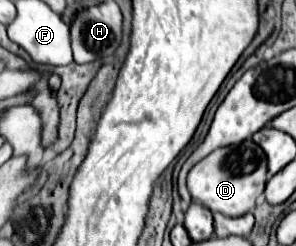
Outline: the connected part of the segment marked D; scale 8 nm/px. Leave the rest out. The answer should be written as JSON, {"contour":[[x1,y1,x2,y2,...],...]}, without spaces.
{"contour":[[247,138,241,144,217,148,207,158,197,162,187,174,187,188,193,202,203,204,211,212,225,216,241,216,255,208,257,198,263,194,267,182,267,162,265,152]]}

